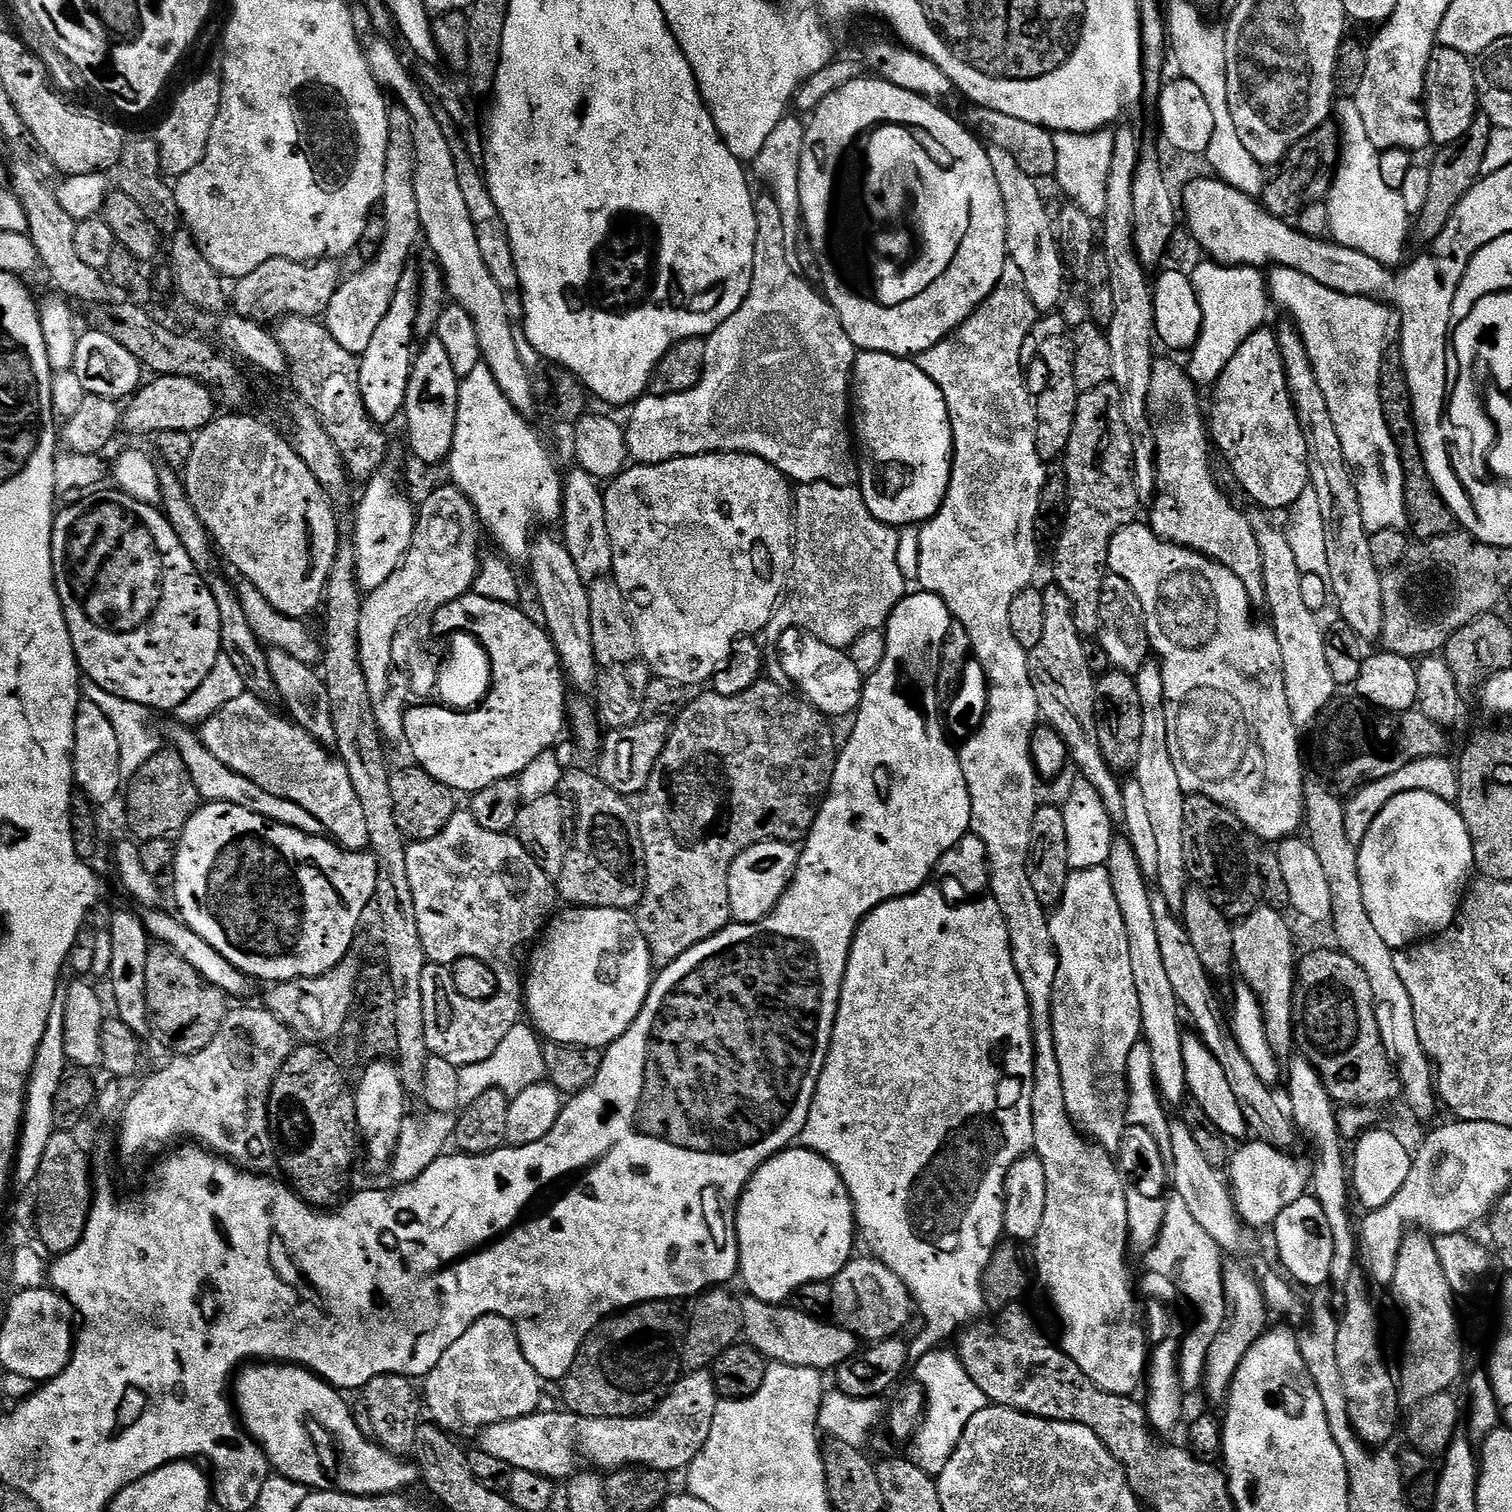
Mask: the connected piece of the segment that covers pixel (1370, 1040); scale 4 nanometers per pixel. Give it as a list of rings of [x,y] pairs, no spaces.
[[[1320,948],[1312,952],[1298,966],[1298,988],[1304,992],[1304,1036],[1308,1039],[1307,1059],[1320,1072],[1333,1101],[1340,1106],[1359,1106],[1379,1109],[1379,1104],[1400,1100],[1400,1073],[1394,1067],[1393,1057],[1389,1056],[1380,1037],[1380,1027],[1376,1017],[1376,1003],[1372,1001],[1370,978],[1346,953],[1332,948]]]

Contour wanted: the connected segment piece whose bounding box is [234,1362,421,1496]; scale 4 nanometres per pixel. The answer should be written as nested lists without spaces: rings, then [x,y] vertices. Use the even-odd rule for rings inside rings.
[[[256,1362],[245,1367],[234,1380],[234,1408],[243,1427],[263,1448],[269,1465],[287,1480],[305,1484],[310,1490],[341,1492],[347,1496],[391,1496],[403,1493],[403,1488],[410,1487],[415,1480],[417,1483],[421,1479],[419,1467],[415,1463],[404,1464],[408,1462],[401,1462],[369,1439],[358,1426],[353,1409],[348,1409],[340,1396],[343,1395],[322,1377],[297,1364]]]

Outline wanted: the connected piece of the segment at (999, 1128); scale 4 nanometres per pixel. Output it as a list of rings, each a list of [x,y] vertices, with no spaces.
[[[925,886],[918,892],[911,892],[908,896],[899,896],[896,900],[888,900],[879,906],[860,923],[860,929],[856,932],[856,937],[852,943],[852,949],[848,955],[848,965],[846,974],[842,982],[842,994],[838,1002],[838,1014],[834,1022],[834,1034],[830,1042],[830,1050],[826,1062],[822,1066],[822,1074],[818,1078],[818,1086],[814,1090],[814,1098],[810,1106],[810,1114],[806,1118],[806,1126],[800,1131],[799,1143],[803,1147],[809,1148],[812,1152],[817,1152],[820,1156],[826,1157],[838,1170],[842,1182],[847,1186],[848,1192],[852,1196],[852,1206],[856,1210],[856,1223],[858,1225],[859,1235],[862,1240],[868,1243],[868,1248],[875,1259],[881,1260],[902,1282],[914,1301],[915,1307],[924,1315],[924,1320],[928,1325],[924,1328],[924,1333],[917,1338],[916,1344],[920,1350],[936,1350],[941,1347],[943,1340],[951,1341],[961,1330],[969,1327],[973,1322],[979,1321],[984,1312],[984,1300],[986,1293],[984,1290],[984,1271],[988,1269],[988,1263],[992,1253],[996,1251],[996,1245],[1001,1243],[1004,1231],[1004,1183],[1006,1174],[1010,1166],[1019,1160],[1021,1156],[1031,1153],[1036,1143],[1034,1134],[1034,1114],[1032,1113],[1032,1103],[1034,1102],[1034,1084],[1036,1082],[1036,1044],[1032,1040],[1032,1011],[1026,990],[1022,986],[1022,978],[1014,966],[1012,957],[1012,943],[1010,934],[1006,930],[1006,922],[1000,907],[996,905],[995,900],[991,898],[980,898],[977,904],[960,904],[955,908],[938,889],[933,886]]]

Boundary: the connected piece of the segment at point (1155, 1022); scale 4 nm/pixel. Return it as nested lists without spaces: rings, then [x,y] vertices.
[[[1117,835],[1112,841],[1110,848],[1110,858],[1106,865],[1106,874],[1110,878],[1110,882],[1116,888],[1116,897],[1120,903],[1120,909],[1124,915],[1126,922],[1126,930],[1130,938],[1130,946],[1132,947],[1132,961],[1134,962],[1134,970],[1136,971],[1136,984],[1140,987],[1140,1001],[1144,1007],[1144,1017],[1142,1018],[1142,1040],[1150,1050],[1150,1058],[1154,1066],[1154,1074],[1156,1075],[1157,1089],[1165,1101],[1169,1105],[1183,1105],[1189,1099],[1188,1083],[1186,1082],[1186,1062],[1182,1059],[1182,1042],[1186,1035],[1186,1029],[1180,1025],[1180,1016],[1182,1020],[1182,1009],[1178,998],[1174,994],[1170,977],[1166,975],[1166,969],[1160,943],[1158,942],[1158,933],[1154,926],[1154,910],[1150,910],[1150,902],[1153,893],[1148,892],[1148,884],[1150,888],[1150,880],[1144,871],[1144,867],[1140,864],[1140,859],[1136,853],[1136,848],[1132,845],[1131,839],[1127,835]]]

